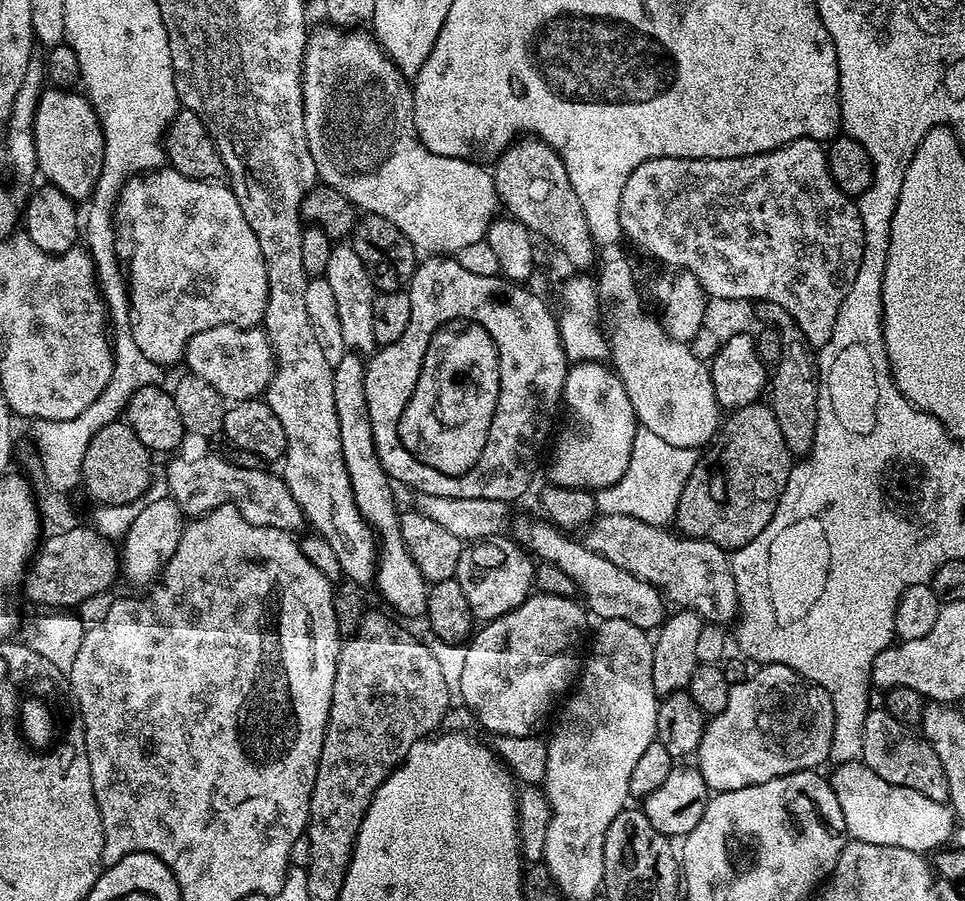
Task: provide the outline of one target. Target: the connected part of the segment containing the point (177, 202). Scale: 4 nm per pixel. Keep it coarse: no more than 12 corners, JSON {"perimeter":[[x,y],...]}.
{"perimeter":[[132,177],[130,326],[180,364],[202,330],[254,328],[262,246],[224,182]]}

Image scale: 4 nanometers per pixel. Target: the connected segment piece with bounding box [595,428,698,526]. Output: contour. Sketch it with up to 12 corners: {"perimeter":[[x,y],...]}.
{"perimeter":[[640,428],[630,466],[595,493],[606,516],[675,517],[697,449]]}

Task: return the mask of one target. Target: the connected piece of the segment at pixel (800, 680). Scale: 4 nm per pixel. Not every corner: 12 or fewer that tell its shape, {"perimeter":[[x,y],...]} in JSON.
{"perimeter":[[785,664],[731,685],[694,753],[709,791],[828,760],[828,692]]}

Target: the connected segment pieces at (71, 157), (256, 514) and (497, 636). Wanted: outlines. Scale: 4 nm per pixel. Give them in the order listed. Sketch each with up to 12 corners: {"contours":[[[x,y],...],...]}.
{"contours":[[[45,87],[32,133],[39,175],[73,202],[102,174],[92,101]],[[223,455],[178,457],[169,495],[187,517],[232,504],[251,525],[305,527],[281,475]],[[541,592],[467,641],[459,699],[531,736],[581,671],[585,609]]]}

